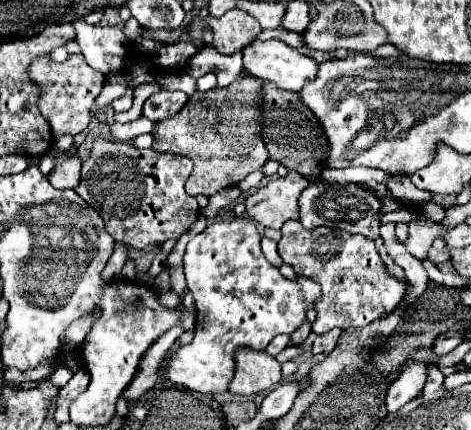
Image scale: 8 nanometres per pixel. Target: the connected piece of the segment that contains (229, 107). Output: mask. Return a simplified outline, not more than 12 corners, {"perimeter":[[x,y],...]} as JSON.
{"perimeter":[[195,92],[153,148],[189,156],[185,192],[211,196],[269,160],[261,104]]}

